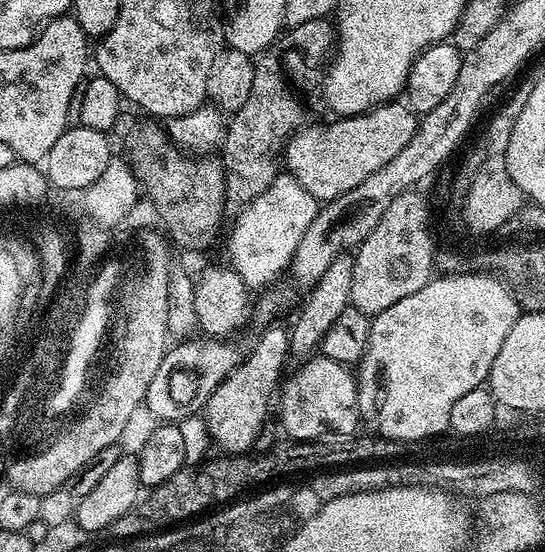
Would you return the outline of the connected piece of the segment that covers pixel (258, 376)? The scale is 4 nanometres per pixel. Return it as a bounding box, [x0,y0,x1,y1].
[202,326,289,454]

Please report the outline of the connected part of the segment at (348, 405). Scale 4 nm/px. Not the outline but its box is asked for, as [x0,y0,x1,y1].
[278,354,361,440]

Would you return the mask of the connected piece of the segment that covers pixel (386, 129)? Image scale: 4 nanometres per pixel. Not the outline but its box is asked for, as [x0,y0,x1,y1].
[282,102,418,202]

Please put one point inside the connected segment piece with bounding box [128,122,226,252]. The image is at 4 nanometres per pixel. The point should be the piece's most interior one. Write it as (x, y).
(189, 197)

